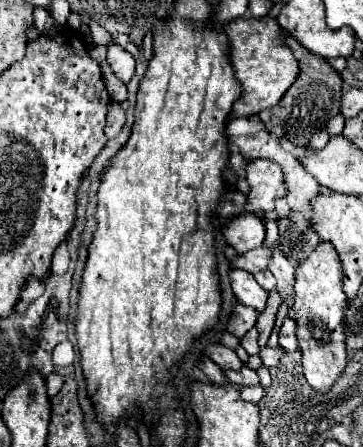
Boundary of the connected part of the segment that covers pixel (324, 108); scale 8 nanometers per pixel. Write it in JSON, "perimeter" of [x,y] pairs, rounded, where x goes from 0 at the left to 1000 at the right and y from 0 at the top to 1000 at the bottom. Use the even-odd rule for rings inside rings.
{"perimeter":[[[815,87],[788,92],[788,101],[810,114],[810,128],[826,141],[826,172],[810,181],[810,190],[793,199],[793,208],[777,217],[777,226],[716,253],[716,271],[738,289],[738,298],[760,311],[793,311],[804,324],[843,329],[865,298],[882,289],[898,289],[898,275],[909,262],[937,253],[942,235],[942,172],[931,159],[920,159],[893,128],[876,128],[837,110]]]}

